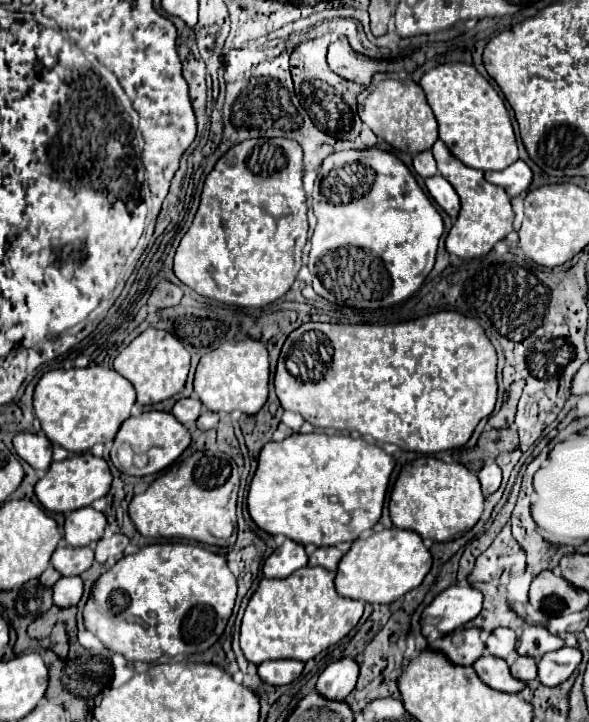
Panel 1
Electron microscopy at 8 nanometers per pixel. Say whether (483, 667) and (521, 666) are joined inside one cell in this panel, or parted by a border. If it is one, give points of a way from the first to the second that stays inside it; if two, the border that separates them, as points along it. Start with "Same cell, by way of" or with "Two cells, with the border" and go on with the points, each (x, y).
Two cells, with the border (510, 661), (509, 668), (512, 677), (514, 677), (514, 679), (519, 679), (520, 681), (523, 681), (525, 684)

